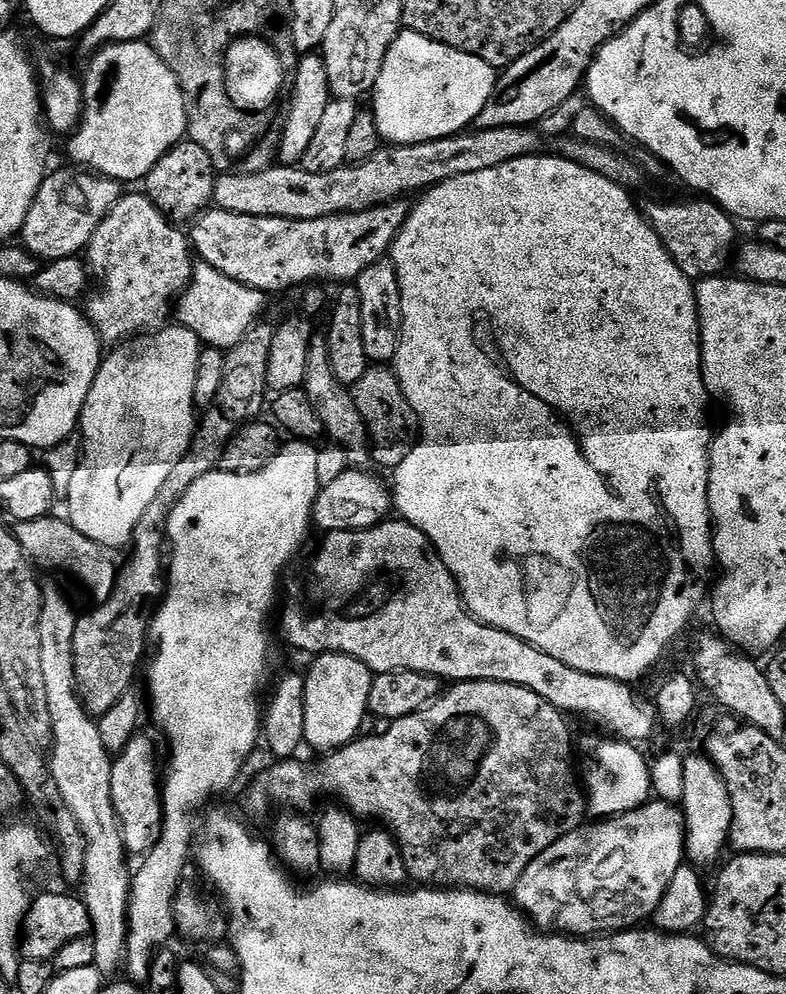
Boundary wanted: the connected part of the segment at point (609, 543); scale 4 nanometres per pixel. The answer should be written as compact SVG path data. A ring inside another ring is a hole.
M537 154L514 158L510 162L502 162L502 166L493 166L491 170L478 170L478 174L462 174L458 178L435 184L417 199L421 199L417 204L411 205L408 217L391 246L390 259L396 268L398 286L402 294L402 322L394 371L402 386L402 394L406 402L410 402L416 415L418 439L412 445L410 454L406 454L406 462L402 462L391 473L390 491L395 511L403 520L418 526L418 530L422 530L422 534L430 538L446 570L450 570L450 574L455 578L460 595L464 597L465 608L477 620L500 628L506 634L522 638L538 650L550 654L550 658L566 662L566 666L574 670L625 682L637 682L636 680L642 679L663 658L664 651L672 644L672 639L691 622L692 615L700 608L700 603L703 600L705 603L714 580L717 562L716 553L712 551L713 522L712 511L708 505L708 451L712 448L714 432L713 429L708 429L710 397L708 387L704 384L704 375L700 372L700 313L696 310L696 290L693 281L689 280L686 274L682 274L682 270L678 270L674 258L670 258L666 246L662 246L658 234L648 225L638 204L636 208L635 202L628 196L631 196L629 189L610 182L610 178L602 178L602 174L594 174L594 170L586 170L586 166L578 166L555 154Z

